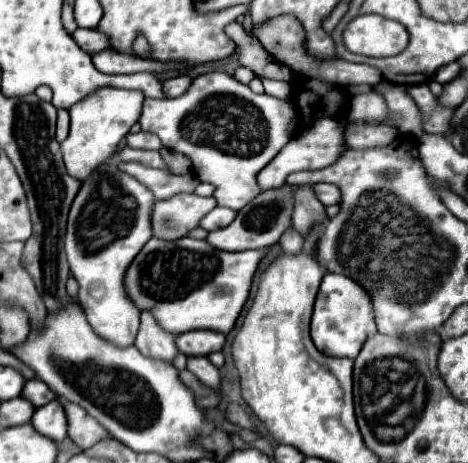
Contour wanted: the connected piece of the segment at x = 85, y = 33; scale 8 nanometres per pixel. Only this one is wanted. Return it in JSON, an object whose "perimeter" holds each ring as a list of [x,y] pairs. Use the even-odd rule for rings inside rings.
{"perimeter":[[[76,29],[72,37],[82,51],[88,51],[88,55],[96,55],[108,47],[106,37],[98,29]]]}

